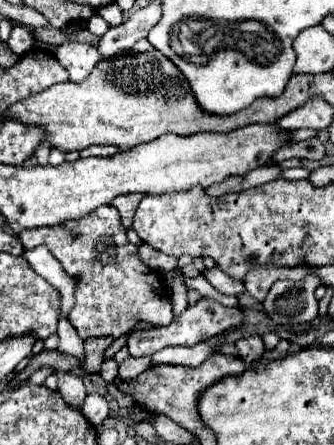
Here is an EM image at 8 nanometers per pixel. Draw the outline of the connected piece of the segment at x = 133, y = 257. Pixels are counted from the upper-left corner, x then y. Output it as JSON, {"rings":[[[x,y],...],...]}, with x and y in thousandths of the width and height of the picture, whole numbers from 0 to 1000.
{"rings":[[[308,461],[296,474],[260,483],[260,492],[231,492],[225,501],[81,515],[57,537],[75,560],[135,546],[183,587],[201,618],[231,627],[225,685],[201,717],[249,766],[266,757],[356,762],[386,753],[416,721],[452,730],[506,730],[518,721],[518,676],[506,667],[506,645],[494,663],[488,618],[416,582],[416,564],[386,546],[380,515],[368,510],[344,465]]]}

